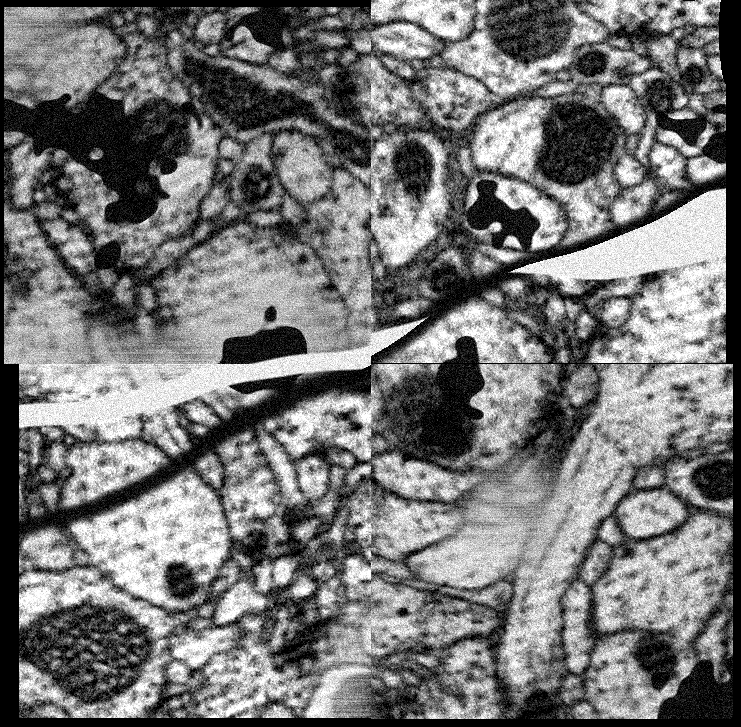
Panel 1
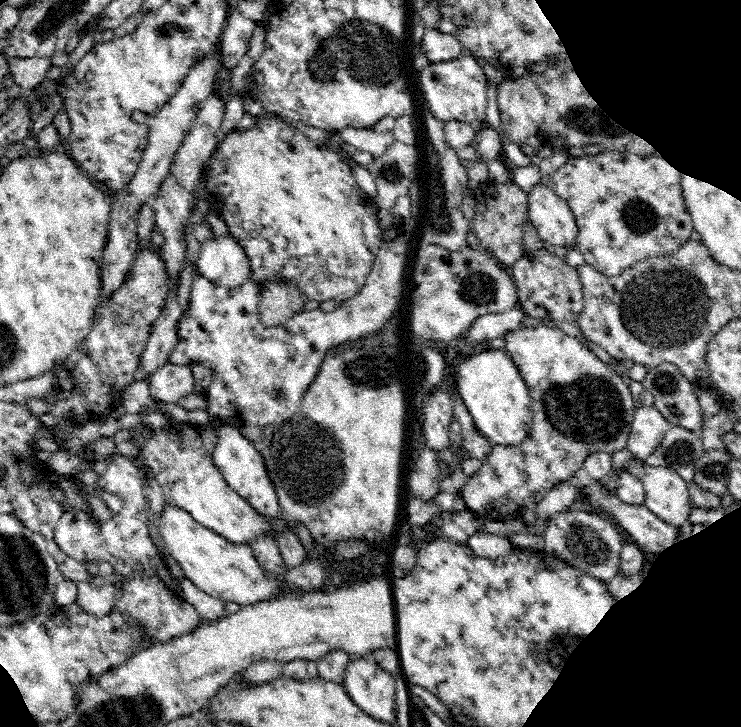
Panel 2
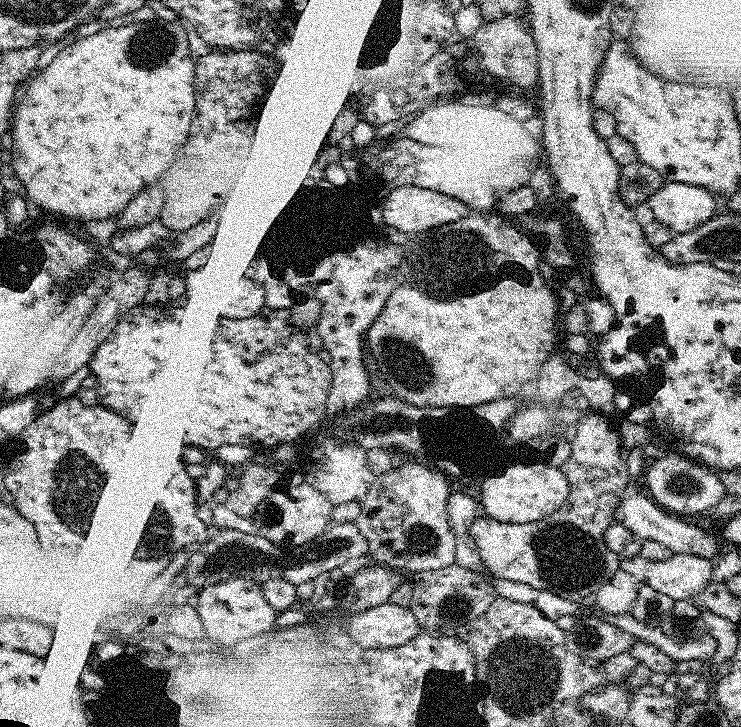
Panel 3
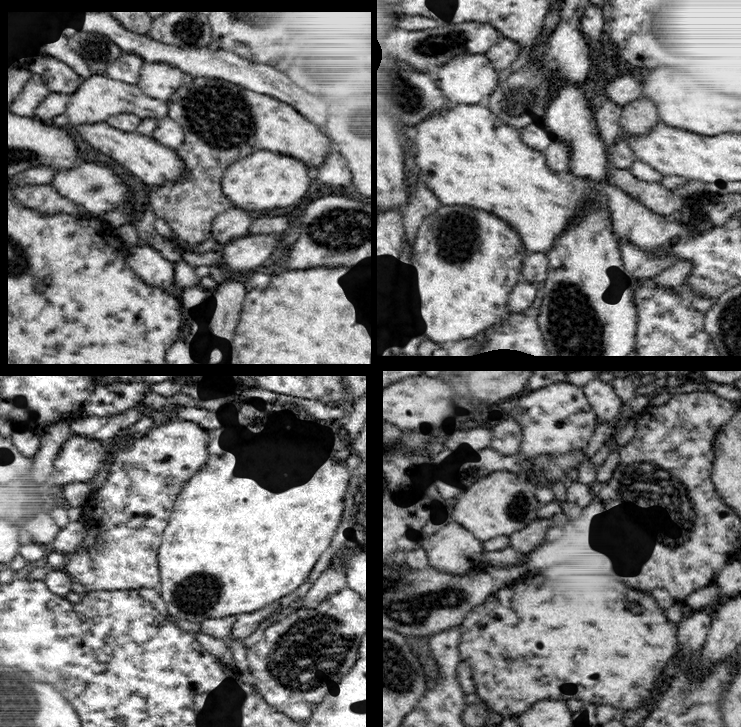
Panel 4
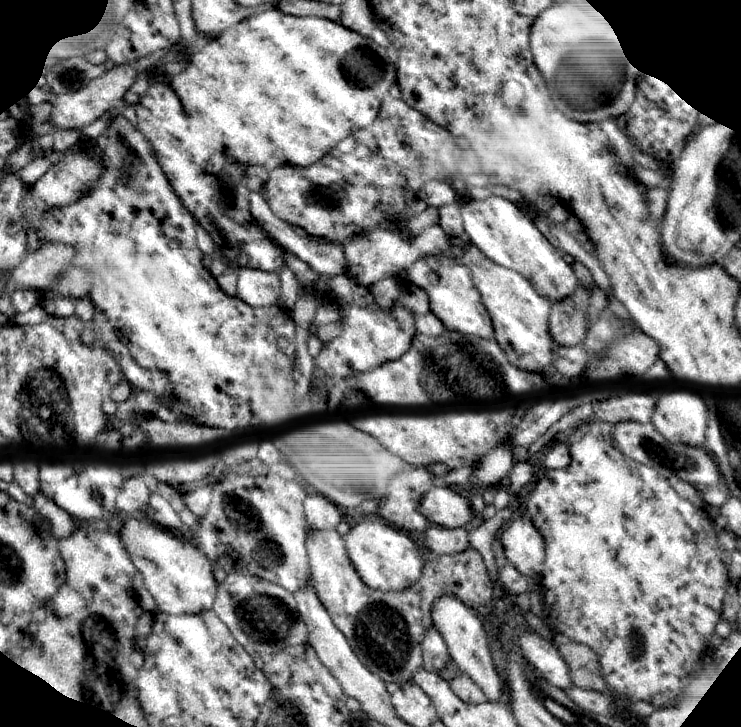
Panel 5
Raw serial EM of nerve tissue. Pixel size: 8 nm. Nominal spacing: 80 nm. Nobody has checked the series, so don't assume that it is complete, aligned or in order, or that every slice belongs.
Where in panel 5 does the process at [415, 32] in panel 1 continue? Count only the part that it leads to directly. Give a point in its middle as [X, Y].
[182, 579]

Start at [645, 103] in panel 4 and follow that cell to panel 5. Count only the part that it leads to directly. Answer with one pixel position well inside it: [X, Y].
[568, 322]

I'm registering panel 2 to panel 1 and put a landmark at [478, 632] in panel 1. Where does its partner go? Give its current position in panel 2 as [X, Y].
[163, 621]

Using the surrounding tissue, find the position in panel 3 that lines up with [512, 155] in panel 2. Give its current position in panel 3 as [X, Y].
[321, 629]

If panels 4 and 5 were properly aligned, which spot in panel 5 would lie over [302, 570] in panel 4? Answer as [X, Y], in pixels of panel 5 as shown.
[259, 26]

